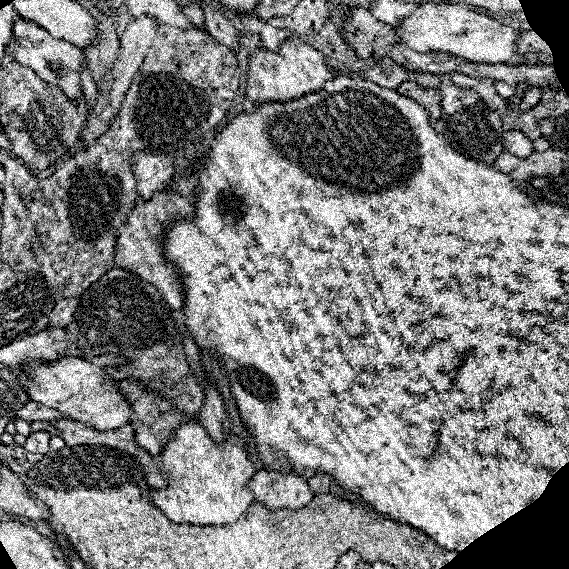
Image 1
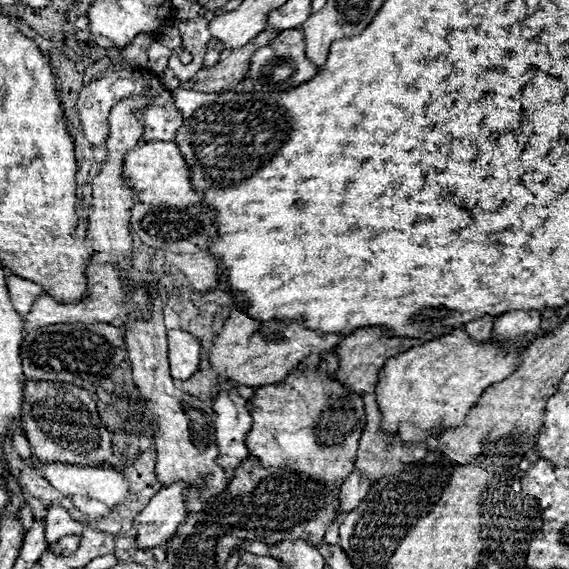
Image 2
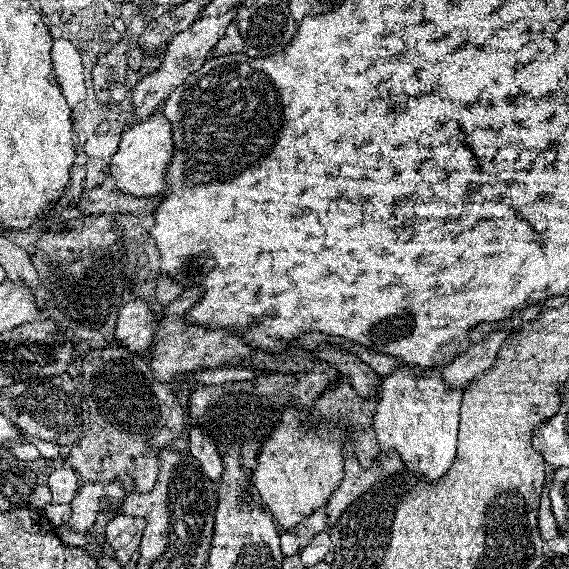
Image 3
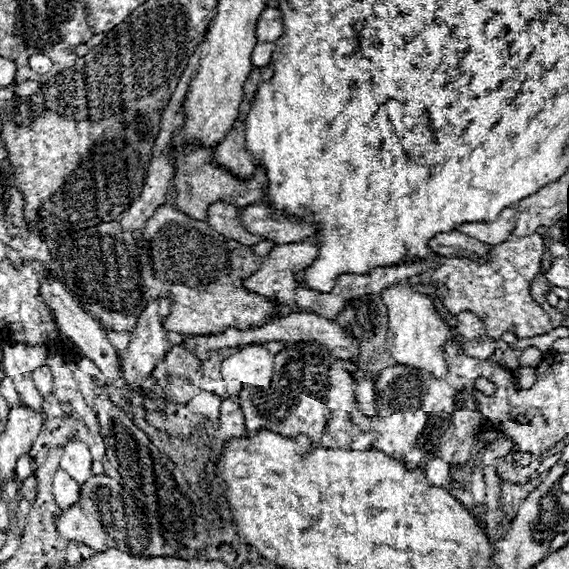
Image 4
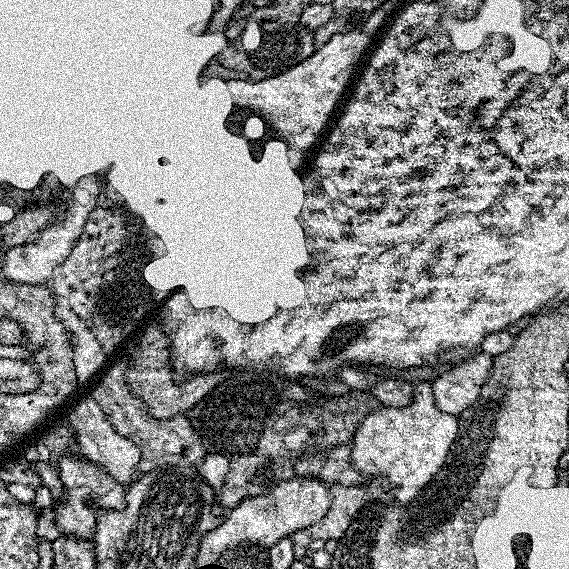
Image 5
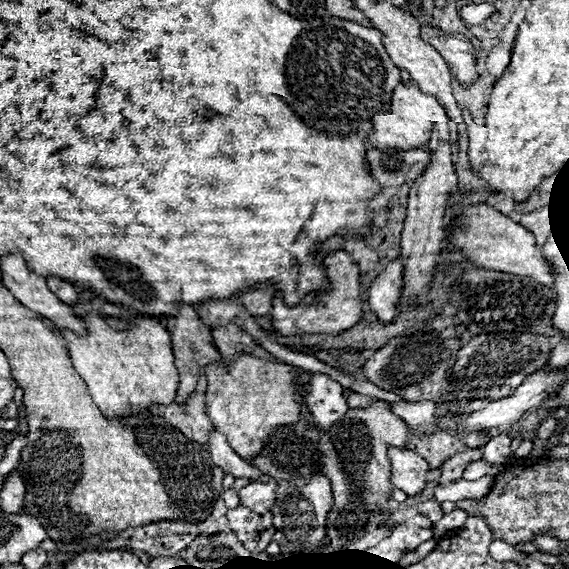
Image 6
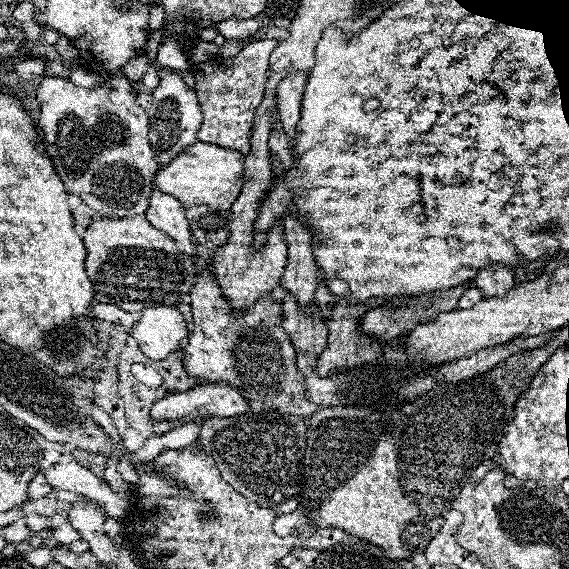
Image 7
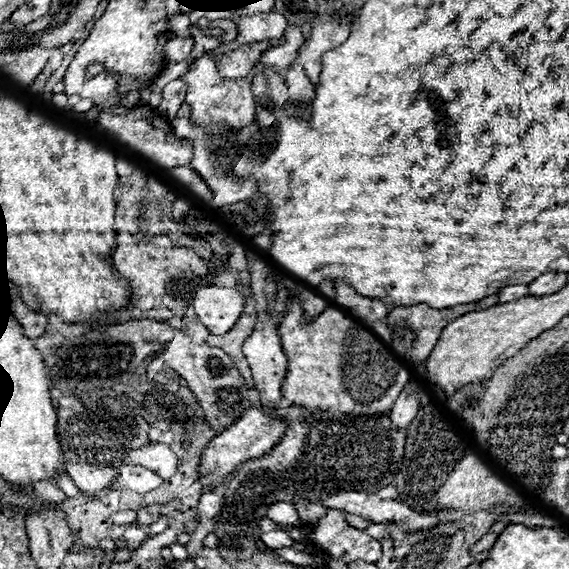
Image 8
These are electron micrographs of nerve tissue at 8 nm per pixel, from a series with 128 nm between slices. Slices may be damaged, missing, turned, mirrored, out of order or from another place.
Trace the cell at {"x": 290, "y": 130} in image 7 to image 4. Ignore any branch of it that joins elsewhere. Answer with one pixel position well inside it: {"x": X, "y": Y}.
{"x": 494, "y": 232}

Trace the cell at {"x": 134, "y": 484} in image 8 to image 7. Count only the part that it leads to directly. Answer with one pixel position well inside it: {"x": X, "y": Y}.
{"x": 38, "y": 488}

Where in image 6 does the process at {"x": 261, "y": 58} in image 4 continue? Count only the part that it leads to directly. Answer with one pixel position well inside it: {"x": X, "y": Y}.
{"x": 65, "y": 293}

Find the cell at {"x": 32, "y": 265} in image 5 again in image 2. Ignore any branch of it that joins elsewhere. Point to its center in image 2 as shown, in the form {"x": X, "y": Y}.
{"x": 22, "y": 292}

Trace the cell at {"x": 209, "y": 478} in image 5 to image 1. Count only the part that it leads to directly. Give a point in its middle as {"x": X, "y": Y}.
{"x": 63, "y": 310}

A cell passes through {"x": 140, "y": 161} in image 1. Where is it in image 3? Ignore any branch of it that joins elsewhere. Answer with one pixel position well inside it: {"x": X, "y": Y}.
{"x": 135, "y": 327}

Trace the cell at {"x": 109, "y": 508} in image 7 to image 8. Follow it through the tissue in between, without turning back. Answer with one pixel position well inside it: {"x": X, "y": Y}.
{"x": 156, "y": 457}

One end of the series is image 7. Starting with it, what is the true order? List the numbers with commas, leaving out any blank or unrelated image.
7, 4, 8, 2, 6, 3, 1, 5

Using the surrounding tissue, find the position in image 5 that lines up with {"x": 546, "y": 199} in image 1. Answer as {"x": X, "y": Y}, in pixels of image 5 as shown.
{"x": 374, "y": 15}

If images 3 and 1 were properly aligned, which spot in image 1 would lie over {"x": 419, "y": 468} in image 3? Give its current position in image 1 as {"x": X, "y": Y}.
{"x": 186, "y": 496}

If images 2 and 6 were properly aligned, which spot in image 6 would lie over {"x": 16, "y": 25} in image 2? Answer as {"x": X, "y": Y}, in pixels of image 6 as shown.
{"x": 550, "y": 4}

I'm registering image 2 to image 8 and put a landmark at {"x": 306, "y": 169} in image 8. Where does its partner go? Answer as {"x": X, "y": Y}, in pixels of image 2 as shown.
{"x": 294, "y": 178}

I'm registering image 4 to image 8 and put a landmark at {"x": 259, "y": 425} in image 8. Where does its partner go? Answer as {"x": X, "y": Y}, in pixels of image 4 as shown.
{"x": 127, "y": 357}

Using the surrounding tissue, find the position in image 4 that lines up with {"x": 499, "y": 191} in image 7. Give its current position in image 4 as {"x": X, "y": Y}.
{"x": 377, "y": 23}

